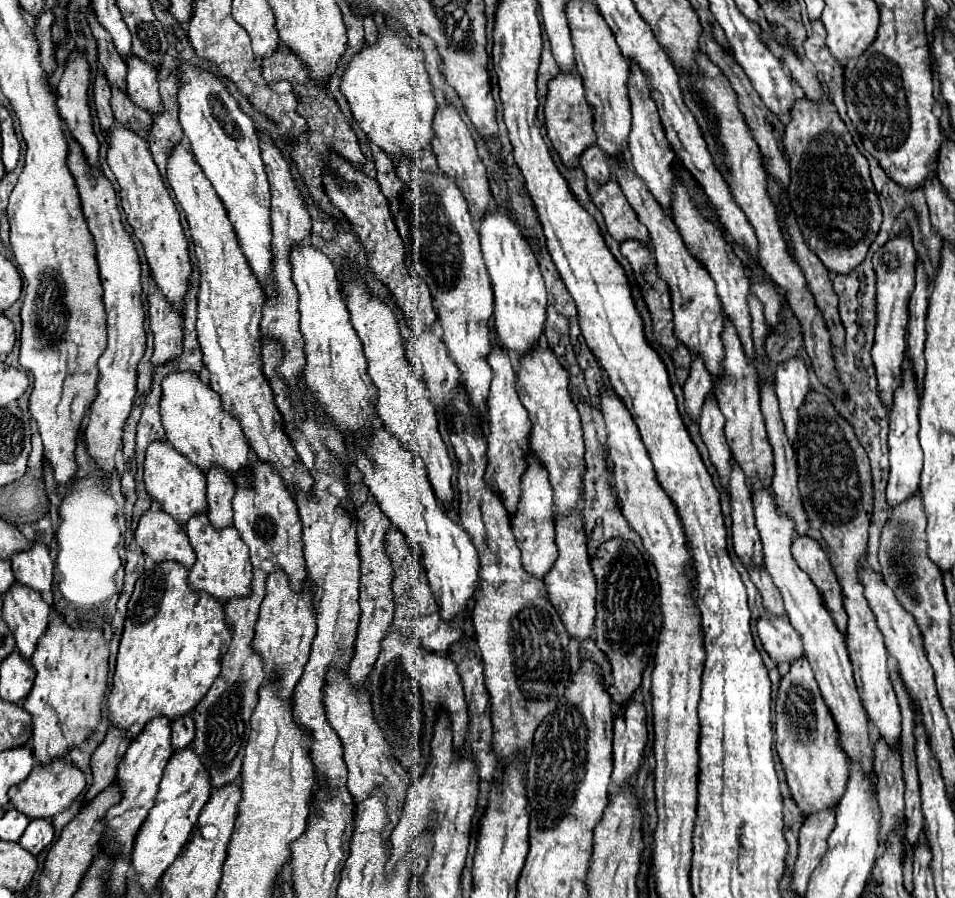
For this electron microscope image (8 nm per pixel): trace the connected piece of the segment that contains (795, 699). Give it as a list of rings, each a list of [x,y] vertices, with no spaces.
[[[802,657],[790,663],[790,671],[780,679],[776,697],[776,751],[786,771],[786,781],[794,801],[804,815],[834,807],[844,795],[850,761],[840,747],[836,721],[826,707],[810,663]]]

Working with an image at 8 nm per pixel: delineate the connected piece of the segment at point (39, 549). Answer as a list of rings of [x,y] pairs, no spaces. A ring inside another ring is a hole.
[[[34,539],[34,545],[26,553],[12,555],[12,571],[20,585],[26,585],[38,593],[52,591],[54,563],[48,555],[48,547]]]

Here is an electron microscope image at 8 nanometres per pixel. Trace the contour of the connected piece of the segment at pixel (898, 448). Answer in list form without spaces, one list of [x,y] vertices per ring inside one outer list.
[[[908,353],[902,363],[902,375],[900,375],[900,387],[894,391],[894,405],[890,413],[890,433],[888,433],[888,447],[890,447],[890,479],[888,479],[888,489],[886,489],[886,501],[890,507],[896,503],[906,501],[918,491],[920,483],[920,471],[922,471],[922,447],[918,441],[918,419],[916,419],[916,373],[914,373],[914,363],[908,359]]]

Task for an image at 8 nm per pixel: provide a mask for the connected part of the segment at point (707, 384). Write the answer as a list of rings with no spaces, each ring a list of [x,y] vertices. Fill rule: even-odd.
[[[696,355],[692,361],[692,367],[690,367],[690,377],[684,385],[686,411],[690,413],[692,419],[698,421],[700,407],[702,407],[702,403],[710,391],[712,391],[712,375],[708,373],[704,359],[700,359],[700,355]]]

